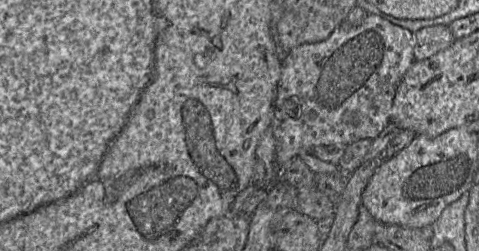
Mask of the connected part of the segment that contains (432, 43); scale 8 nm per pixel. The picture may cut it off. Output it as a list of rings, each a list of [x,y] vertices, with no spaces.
[[[434,25],[422,28],[414,33],[414,59],[422,61],[448,48],[454,41],[450,28],[446,25]]]

